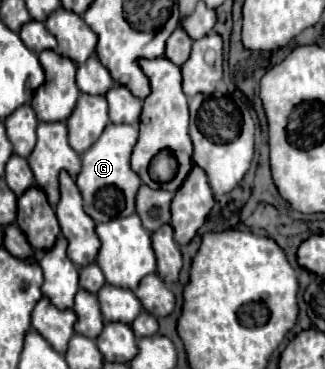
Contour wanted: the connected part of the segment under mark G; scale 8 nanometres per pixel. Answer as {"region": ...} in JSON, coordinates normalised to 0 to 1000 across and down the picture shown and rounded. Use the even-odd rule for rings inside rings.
{"region":[[[332,336],[326,358],[289,385],[289,401],[271,401],[252,417],[252,466],[234,482],[234,499],[258,537],[258,569],[271,585],[283,585],[289,602],[332,602],[363,585],[400,585],[418,575],[418,520],[437,504],[437,488],[425,472],[400,455],[400,423],[412,407],[412,390],[425,385],[425,347],[406,336]]]}

